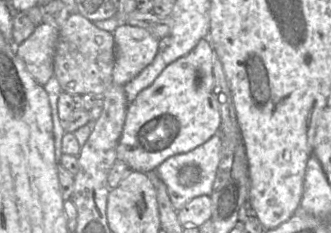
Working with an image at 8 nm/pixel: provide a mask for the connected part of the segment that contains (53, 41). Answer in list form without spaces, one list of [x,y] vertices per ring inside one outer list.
[[[41,23],[16,47],[17,56],[24,62],[27,71],[39,85],[45,85],[53,76],[58,35],[59,29]]]

